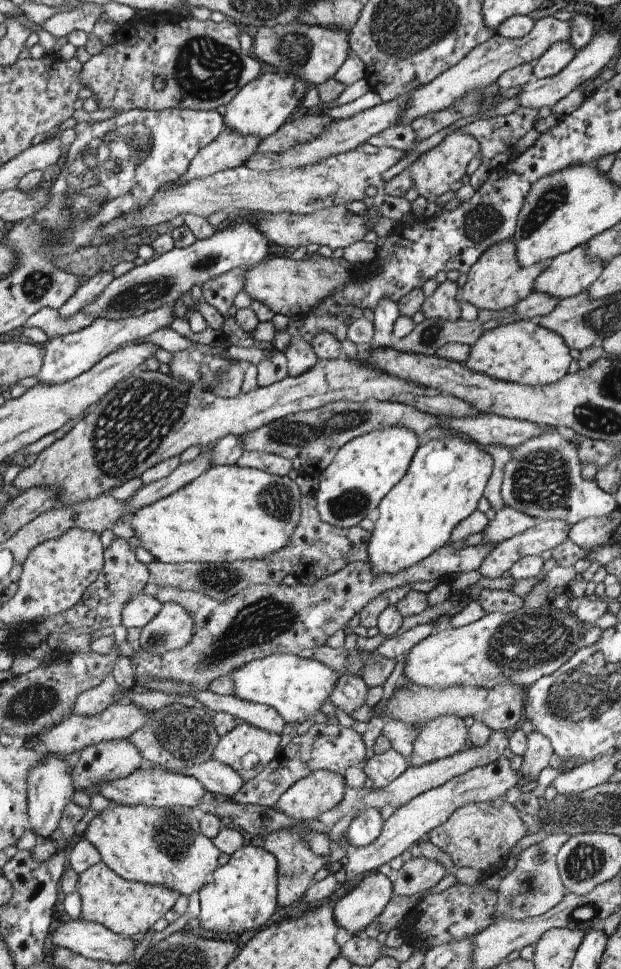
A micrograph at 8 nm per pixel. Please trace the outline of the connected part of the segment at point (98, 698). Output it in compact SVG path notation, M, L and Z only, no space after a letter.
M112 673L106 676L102 684L78 696L75 703L75 714L83 716L96 716L104 712L113 703L113 696L118 685Z

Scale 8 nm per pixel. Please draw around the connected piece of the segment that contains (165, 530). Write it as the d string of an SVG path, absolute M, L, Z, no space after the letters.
M212 466L204 474L186 484L174 494L144 506L128 521L138 536L140 545L155 560L164 563L226 563L236 560L262 560L272 552L286 548L300 522L302 494L288 476L272 476L262 470L240 466Z

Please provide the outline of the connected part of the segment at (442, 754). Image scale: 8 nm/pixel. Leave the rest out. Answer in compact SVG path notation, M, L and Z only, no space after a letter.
M445 715L422 721L422 728L414 740L409 763L420 767L450 758L465 749L469 729L460 716Z

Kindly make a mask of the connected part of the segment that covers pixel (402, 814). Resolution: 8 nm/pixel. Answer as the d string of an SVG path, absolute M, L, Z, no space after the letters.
M501 757L487 766L472 768L469 772L448 780L446 784L412 798L383 822L382 832L372 844L360 846L360 848L350 845L346 849L346 859L337 869L340 883L349 883L356 876L374 872L382 865L390 864L393 859L401 857L402 853L410 850L414 844L423 842L428 832L444 824L452 816L452 812L456 811L456 808L470 802L493 802L500 796L506 795L506 792L514 786L518 787L518 782L522 782L522 780L524 780L524 776L520 774L520 770L512 769L510 760Z

